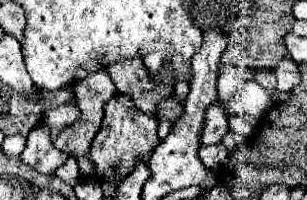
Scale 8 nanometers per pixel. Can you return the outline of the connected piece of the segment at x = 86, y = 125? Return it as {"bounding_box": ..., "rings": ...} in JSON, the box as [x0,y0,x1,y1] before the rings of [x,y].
{"bounding_box":[53,69,117,175],"rings":[[[103,69],[103,71],[95,71],[91,73],[89,77],[81,79],[81,81],[75,81],[75,97],[77,97],[77,107],[81,111],[81,117],[71,123],[69,127],[65,127],[53,141],[53,145],[59,149],[59,151],[65,151],[65,153],[77,153],[77,159],[79,159],[79,169],[83,175],[91,175],[95,171],[95,165],[91,163],[89,159],[89,149],[91,149],[91,143],[93,143],[93,137],[97,135],[99,127],[101,127],[101,119],[103,119],[103,105],[105,101],[109,101],[109,97],[113,97],[117,93],[109,73]]]}

